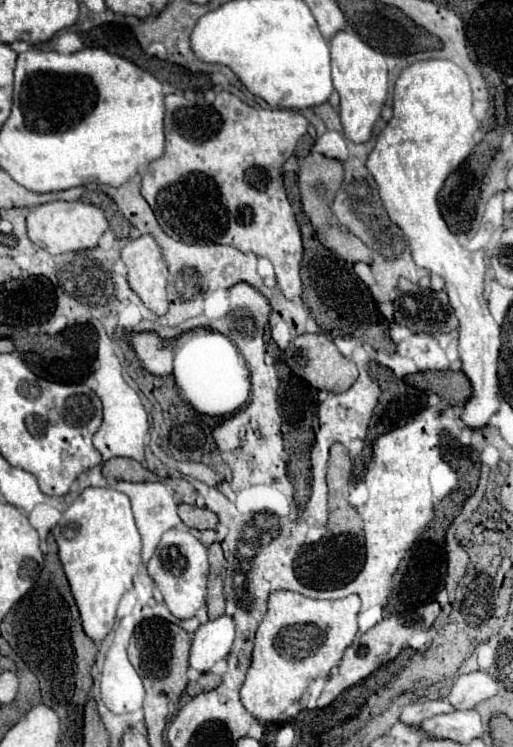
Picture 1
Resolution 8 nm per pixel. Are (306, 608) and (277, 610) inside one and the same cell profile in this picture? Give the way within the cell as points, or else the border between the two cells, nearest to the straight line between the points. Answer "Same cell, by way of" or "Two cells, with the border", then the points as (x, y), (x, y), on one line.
Same cell, by way of (291, 610)

